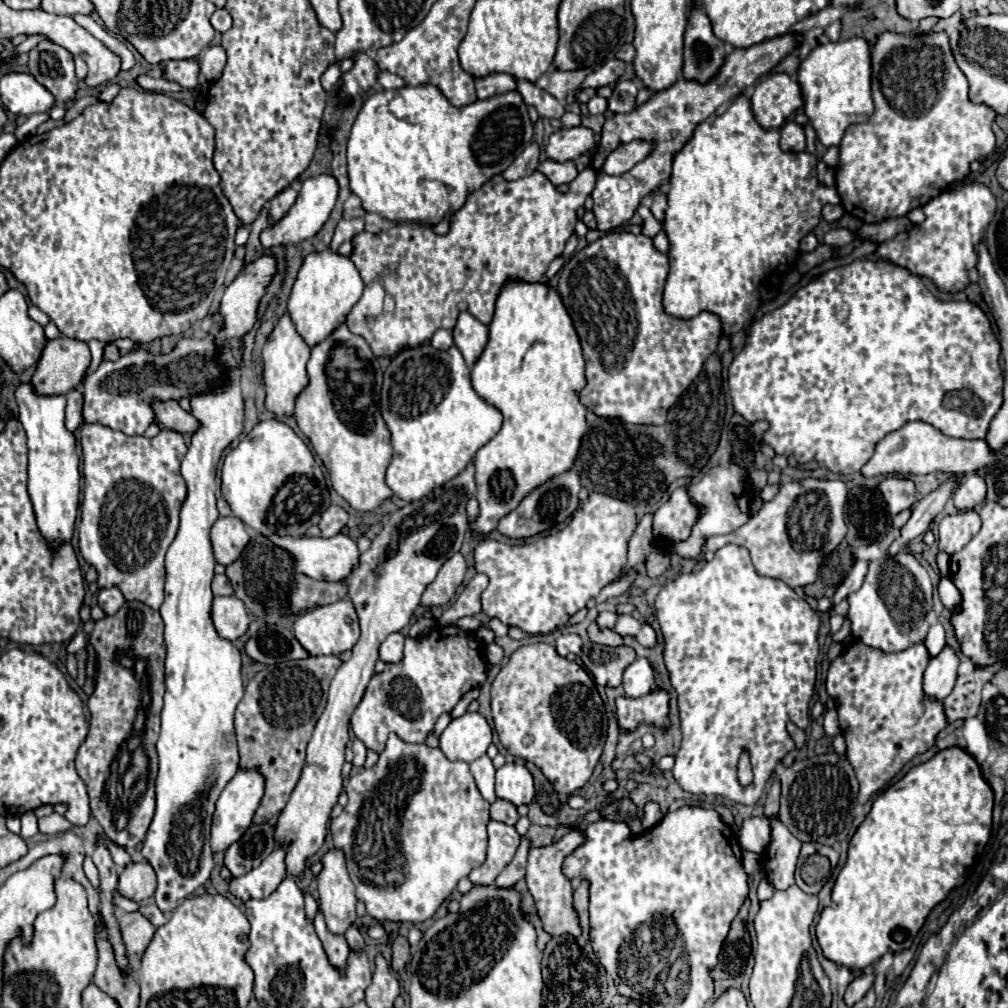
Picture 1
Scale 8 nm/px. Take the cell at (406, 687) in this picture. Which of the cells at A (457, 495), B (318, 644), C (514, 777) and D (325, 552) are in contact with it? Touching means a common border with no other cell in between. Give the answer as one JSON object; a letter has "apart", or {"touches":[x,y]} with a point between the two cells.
{"A":{"touches":[360,701]},"B":"apart","C":"apart","D":"apart"}

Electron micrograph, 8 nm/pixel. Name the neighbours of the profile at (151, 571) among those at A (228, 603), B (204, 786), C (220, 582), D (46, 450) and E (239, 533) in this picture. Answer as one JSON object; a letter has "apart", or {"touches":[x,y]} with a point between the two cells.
{"A":"apart","B":{"touches":[178,526]},"C":"apart","D":{"touches":[78,515]},"E":"apart"}

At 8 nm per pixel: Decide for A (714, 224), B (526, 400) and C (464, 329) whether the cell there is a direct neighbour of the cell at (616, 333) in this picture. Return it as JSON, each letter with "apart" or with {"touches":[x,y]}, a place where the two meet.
{"A":{"touches":[695,314]},"B":{"touches":[580,346]},"C":"apart"}

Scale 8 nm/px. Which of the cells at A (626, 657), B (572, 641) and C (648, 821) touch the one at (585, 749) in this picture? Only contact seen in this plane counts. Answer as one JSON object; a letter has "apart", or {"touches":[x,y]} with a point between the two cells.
{"A":{"touches":[589,674]},"B":{"touches":[556,650]},"C":"apart"}

